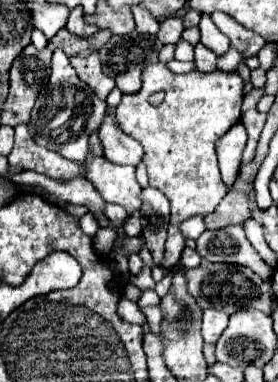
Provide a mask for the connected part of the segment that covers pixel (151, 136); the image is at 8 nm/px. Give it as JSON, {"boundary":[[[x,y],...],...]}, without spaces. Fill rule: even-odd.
{"boundary":[[[158,62],[158,64],[148,64],[144,68],[142,90],[136,94],[124,94],[122,102],[116,108],[116,118],[118,118],[120,128],[128,136],[136,138],[144,148],[142,162],[146,164],[150,186],[164,192],[166,198],[170,200],[172,216],[170,216],[170,228],[168,228],[168,240],[166,240],[166,252],[164,252],[164,264],[162,264],[166,270],[180,264],[180,254],[186,246],[184,236],[180,232],[180,224],[190,216],[196,216],[196,214],[206,216],[206,214],[214,212],[214,208],[220,204],[220,200],[228,192],[228,188],[224,186],[224,182],[220,178],[214,144],[216,144],[216,138],[220,138],[220,134],[224,134],[224,130],[230,130],[230,126],[240,120],[242,88],[244,88],[244,82],[236,72],[214,70],[214,72],[202,74],[198,70],[192,70],[188,74],[174,74],[168,70],[166,64]],[[154,92],[164,94],[164,100],[160,106],[152,106],[148,102],[148,96]]]}

